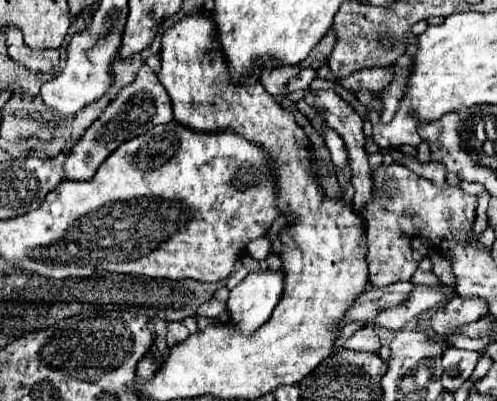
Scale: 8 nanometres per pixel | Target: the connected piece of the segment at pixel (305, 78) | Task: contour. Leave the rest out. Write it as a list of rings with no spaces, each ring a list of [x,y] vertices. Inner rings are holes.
[[[305,68],[305,70],[301,70],[301,74],[293,76],[293,78],[287,82],[287,92],[307,90],[313,78],[315,78],[315,70],[313,70],[313,68]]]

